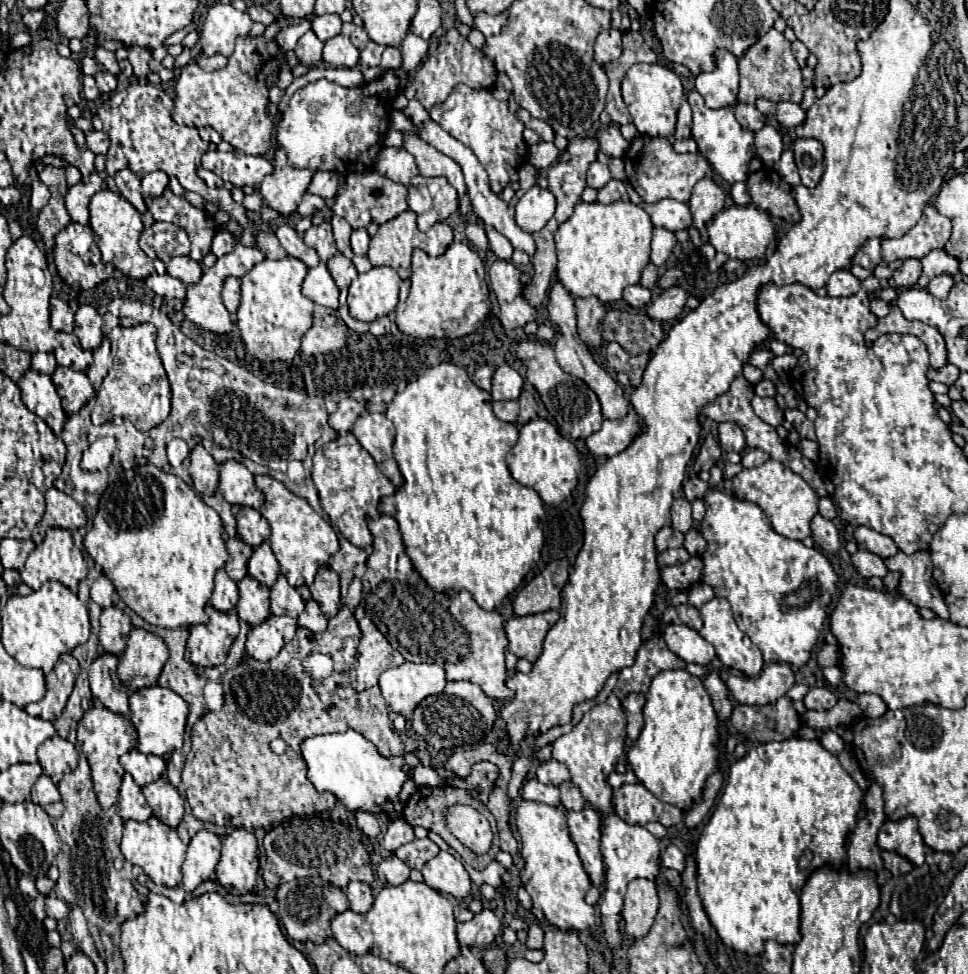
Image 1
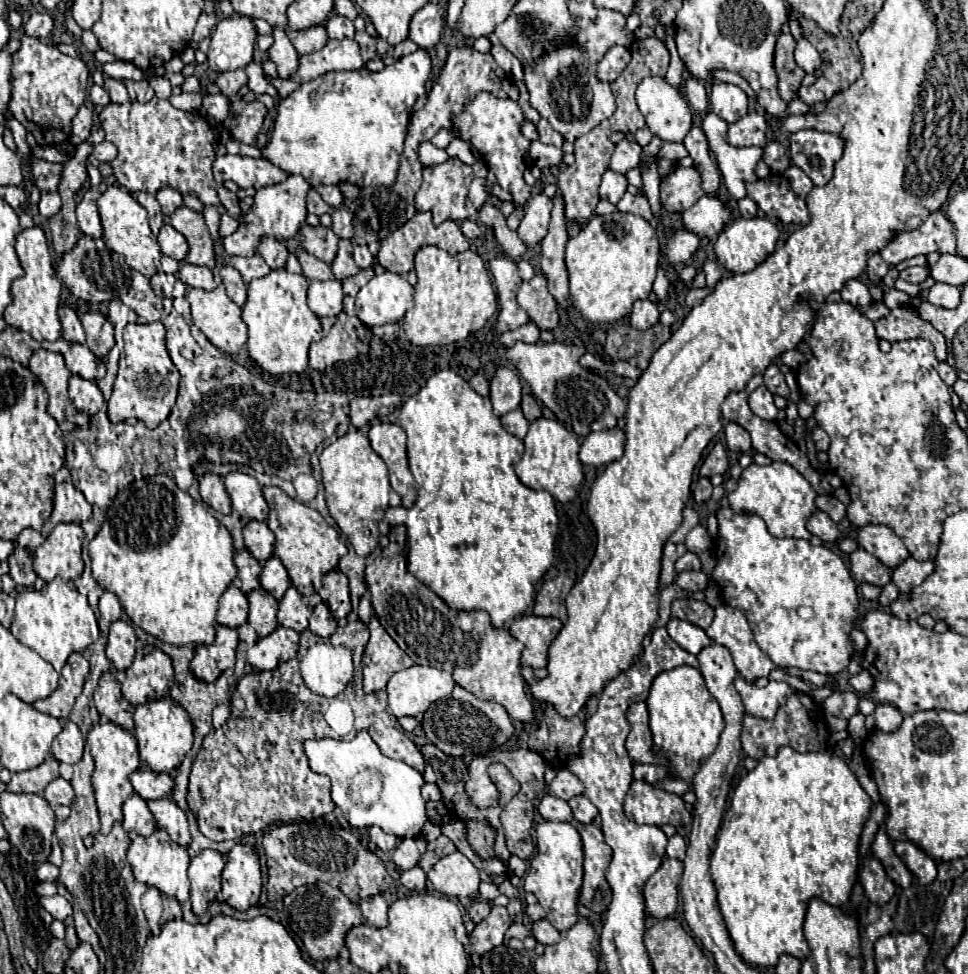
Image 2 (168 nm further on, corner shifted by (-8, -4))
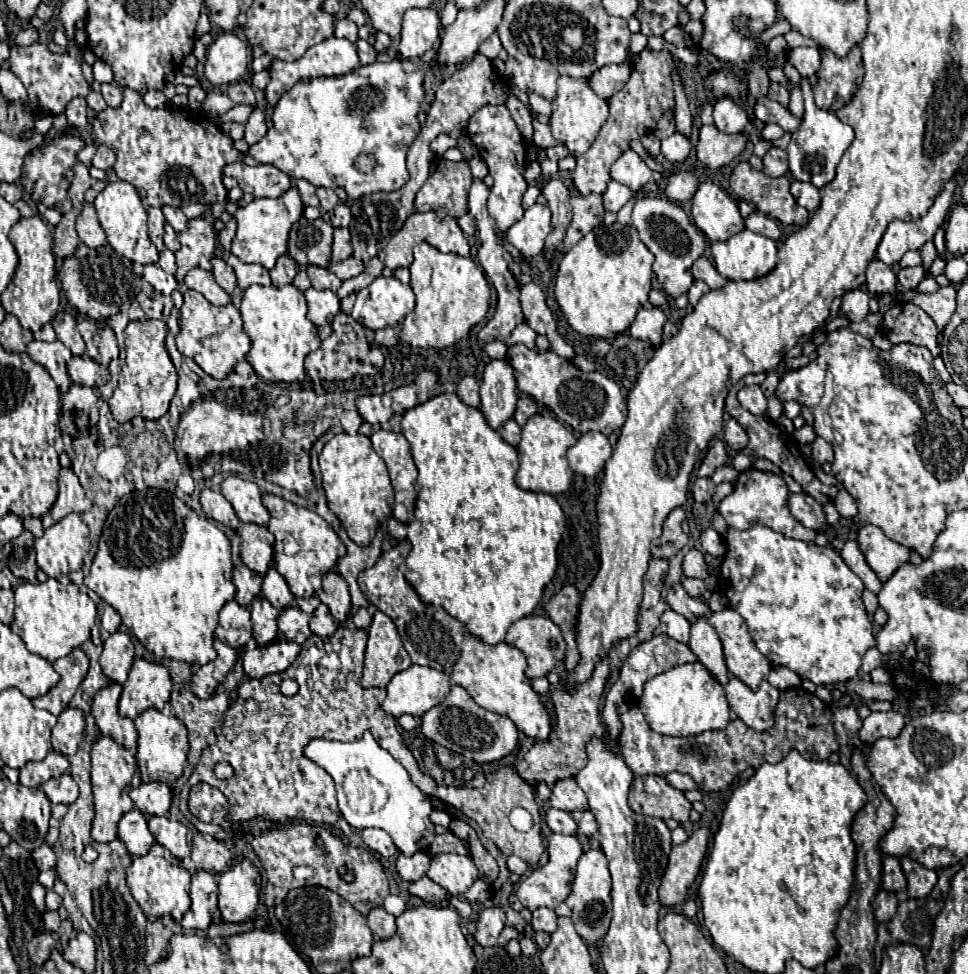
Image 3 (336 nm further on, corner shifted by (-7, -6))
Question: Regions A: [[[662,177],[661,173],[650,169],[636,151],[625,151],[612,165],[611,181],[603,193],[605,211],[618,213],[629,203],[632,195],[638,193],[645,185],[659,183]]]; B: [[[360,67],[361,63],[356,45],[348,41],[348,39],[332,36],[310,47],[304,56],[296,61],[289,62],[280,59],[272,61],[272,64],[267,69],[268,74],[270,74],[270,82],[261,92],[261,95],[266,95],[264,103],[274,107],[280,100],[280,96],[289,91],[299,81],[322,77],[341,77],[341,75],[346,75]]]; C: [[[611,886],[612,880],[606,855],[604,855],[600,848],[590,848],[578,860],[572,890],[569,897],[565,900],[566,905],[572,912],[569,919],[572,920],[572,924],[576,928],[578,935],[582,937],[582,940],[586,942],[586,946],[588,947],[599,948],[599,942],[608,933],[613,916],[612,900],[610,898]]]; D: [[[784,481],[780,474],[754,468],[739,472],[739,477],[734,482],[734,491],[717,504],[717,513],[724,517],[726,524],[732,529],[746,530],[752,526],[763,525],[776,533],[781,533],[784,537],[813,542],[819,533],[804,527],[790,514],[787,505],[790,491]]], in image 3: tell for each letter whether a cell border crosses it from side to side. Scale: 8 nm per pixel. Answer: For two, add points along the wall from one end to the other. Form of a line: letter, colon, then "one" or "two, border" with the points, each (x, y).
A: two, border (611, 180), (617, 180), (625, 184), (635, 193)
B: one
C: one
D: one

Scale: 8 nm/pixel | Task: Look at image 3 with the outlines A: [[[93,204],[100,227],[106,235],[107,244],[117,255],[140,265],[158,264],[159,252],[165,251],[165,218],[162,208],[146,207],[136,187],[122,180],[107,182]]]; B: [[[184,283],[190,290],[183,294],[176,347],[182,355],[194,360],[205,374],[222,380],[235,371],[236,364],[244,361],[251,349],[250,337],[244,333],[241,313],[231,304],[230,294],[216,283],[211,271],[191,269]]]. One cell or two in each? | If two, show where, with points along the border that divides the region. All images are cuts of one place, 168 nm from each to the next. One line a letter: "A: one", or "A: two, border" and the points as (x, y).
A: two, border (146, 207), (147, 235), (159, 251)
B: two, border (190, 290), (196, 290), (213, 304), (230, 304)

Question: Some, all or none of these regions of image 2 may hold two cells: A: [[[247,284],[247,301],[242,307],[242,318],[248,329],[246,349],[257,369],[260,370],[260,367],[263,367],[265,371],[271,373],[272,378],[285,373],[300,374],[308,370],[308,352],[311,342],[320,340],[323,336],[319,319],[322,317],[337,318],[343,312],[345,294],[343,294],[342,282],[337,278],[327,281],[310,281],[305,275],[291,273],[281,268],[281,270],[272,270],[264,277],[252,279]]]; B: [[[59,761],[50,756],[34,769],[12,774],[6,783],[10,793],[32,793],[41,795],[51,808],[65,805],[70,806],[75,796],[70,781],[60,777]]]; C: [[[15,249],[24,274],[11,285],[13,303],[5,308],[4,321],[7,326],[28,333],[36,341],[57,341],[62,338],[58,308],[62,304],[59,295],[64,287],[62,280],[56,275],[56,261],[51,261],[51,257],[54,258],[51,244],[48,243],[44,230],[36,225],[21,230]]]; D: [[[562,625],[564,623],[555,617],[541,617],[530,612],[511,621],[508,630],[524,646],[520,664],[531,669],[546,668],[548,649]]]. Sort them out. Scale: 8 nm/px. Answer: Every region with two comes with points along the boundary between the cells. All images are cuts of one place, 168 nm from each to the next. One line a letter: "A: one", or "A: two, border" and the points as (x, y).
A: two, border (310, 281), (307, 288), (307, 303), (309, 308), (319, 318)
B: two, border (59, 776), (56, 776), (44, 787), (42, 795)
C: one
D: one

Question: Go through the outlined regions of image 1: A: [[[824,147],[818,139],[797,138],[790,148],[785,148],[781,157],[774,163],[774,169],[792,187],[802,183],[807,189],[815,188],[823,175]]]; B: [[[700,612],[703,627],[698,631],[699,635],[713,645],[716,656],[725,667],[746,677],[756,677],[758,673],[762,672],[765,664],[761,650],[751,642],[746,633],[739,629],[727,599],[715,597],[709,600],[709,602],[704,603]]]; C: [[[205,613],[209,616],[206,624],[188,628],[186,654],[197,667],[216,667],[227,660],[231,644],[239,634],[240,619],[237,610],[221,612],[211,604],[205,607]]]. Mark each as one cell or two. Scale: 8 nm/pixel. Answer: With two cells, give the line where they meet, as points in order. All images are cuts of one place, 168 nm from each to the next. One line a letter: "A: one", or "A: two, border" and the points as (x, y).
A: two, border (790, 148), (796, 165), (801, 182)
B: one
C: one

